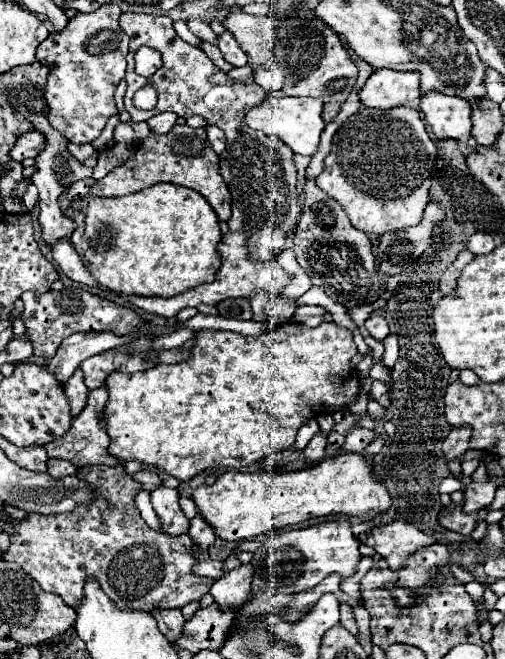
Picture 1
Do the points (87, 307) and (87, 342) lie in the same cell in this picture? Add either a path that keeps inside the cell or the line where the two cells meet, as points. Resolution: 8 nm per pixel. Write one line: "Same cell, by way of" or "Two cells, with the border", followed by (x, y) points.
Two cells, with the border (45, 361), (52, 359), (56, 355), (62, 341), (66, 337), (79, 332), (113, 331), (122, 336), (130, 333), (132, 329), (140, 328), (141, 335)

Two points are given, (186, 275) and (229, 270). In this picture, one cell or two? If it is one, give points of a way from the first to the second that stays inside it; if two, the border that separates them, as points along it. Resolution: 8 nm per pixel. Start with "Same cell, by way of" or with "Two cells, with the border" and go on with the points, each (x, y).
Two cells, with the border (153, 297), (175, 297), (200, 285), (212, 283), (221, 265), (221, 259), (217, 256), (216, 247), (219, 245), (224, 231)

